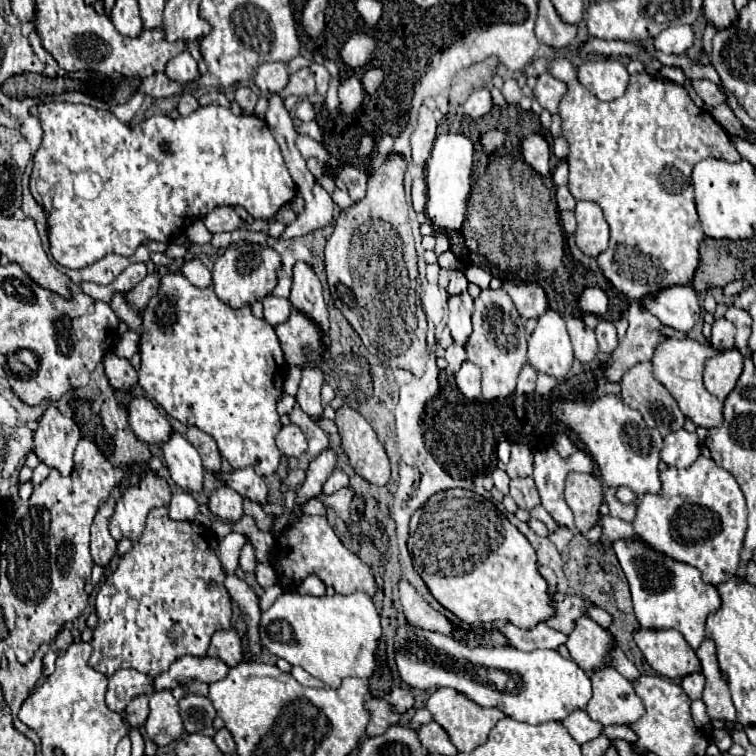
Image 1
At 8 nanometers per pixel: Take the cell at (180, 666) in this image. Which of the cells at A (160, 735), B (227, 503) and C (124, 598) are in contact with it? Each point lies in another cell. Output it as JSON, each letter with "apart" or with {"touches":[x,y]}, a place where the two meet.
{"A":{"touches":[164,689]},"B":"apart","C":{"touches":[177,659]}}

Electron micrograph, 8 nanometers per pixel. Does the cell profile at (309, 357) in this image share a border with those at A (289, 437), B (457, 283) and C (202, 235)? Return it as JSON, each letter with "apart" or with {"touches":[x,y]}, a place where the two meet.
{"A":"apart","B":"apart","C":"apart"}

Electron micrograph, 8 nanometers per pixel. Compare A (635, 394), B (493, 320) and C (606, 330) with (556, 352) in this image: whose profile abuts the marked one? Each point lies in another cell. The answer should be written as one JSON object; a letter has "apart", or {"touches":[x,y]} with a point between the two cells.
{"A":"apart","B":{"touches":[526,349]},"C":"apart"}

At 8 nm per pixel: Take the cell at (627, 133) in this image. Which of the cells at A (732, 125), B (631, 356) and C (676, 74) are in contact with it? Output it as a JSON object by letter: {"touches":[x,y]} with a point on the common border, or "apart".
{"A":{"touches":[720,124]},"B":{"touches":[638,303]},"C":{"touches":[671,81]}}

